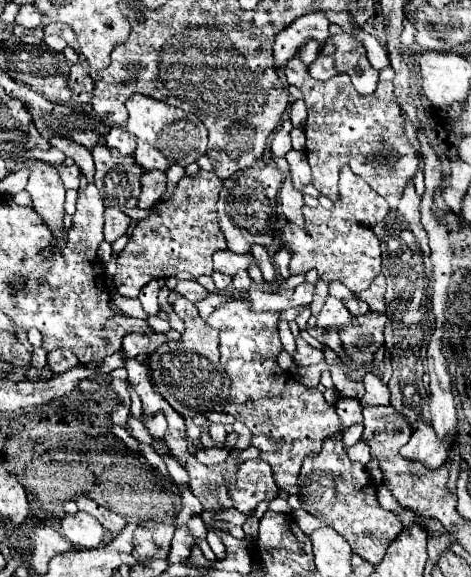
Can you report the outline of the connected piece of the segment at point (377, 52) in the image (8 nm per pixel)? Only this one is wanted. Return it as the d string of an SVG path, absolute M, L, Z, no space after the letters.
M357 29L355 33L362 40L362 44L366 49L367 58L375 69L381 70L390 65L387 51L381 47L374 36L364 34L367 32L362 29Z

